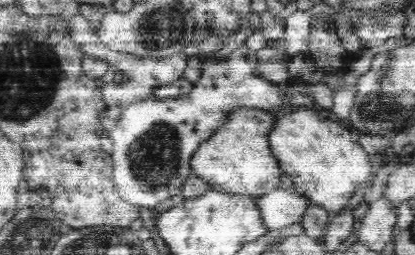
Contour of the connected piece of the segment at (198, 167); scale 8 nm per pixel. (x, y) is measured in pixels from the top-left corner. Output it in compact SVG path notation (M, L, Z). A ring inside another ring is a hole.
M235 106L229 110L211 136L193 152L189 167L191 172L202 178L208 187L223 192L251 192L253 196L264 195L265 192L278 187L280 168L271 151L266 138L273 122L273 112L252 106Z

